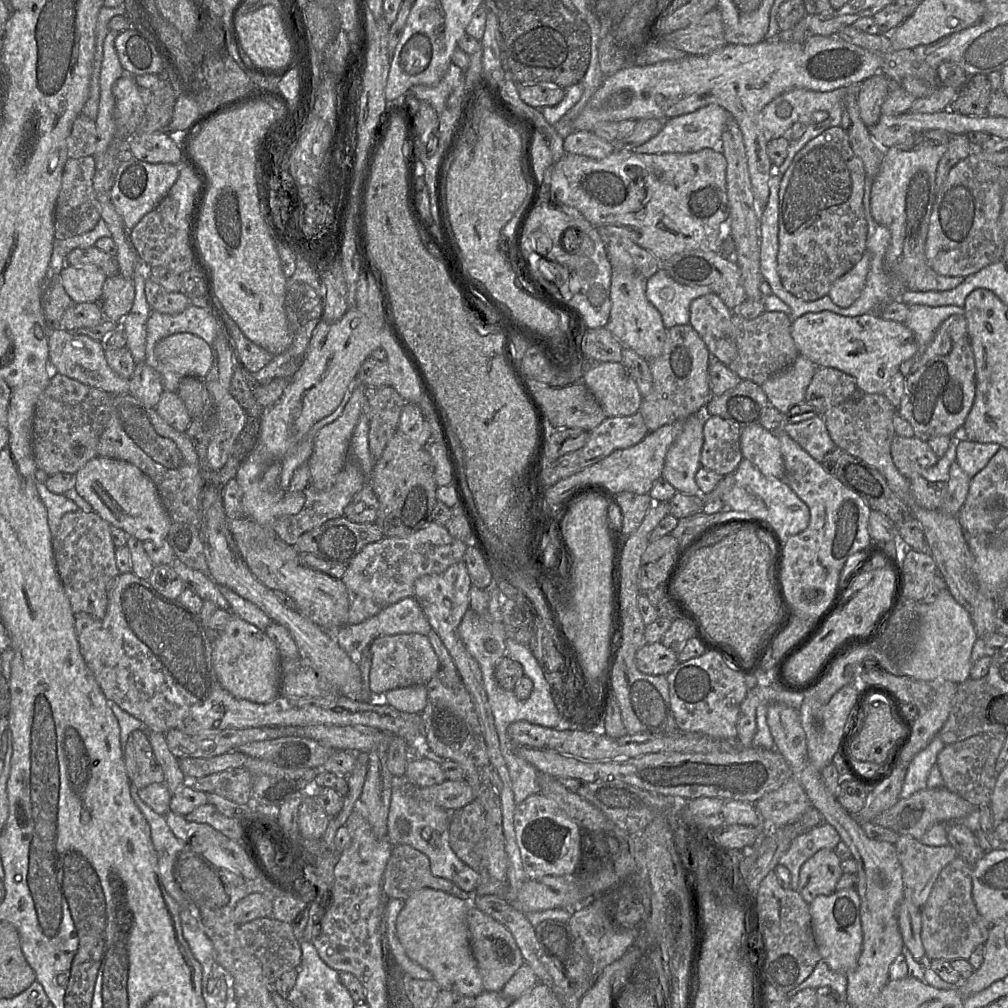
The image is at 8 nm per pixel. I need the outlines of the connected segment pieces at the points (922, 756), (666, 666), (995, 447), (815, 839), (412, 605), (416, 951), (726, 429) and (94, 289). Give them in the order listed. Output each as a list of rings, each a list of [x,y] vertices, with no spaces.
[[[937,735],[929,745],[920,751],[908,765],[900,798],[909,798],[914,793],[926,789],[929,773],[936,764],[938,754],[946,745]]]
[[[660,641],[645,643],[635,655],[638,670],[648,675],[667,675],[679,663],[677,653]]]
[[[963,440],[956,445],[956,462],[972,479],[988,464],[999,449],[1000,445],[997,443]]]
[[[827,823],[796,837],[778,861],[789,870],[790,888],[798,890],[800,868],[811,856],[824,848],[834,850],[840,841],[838,832]]]
[[[405,597],[399,600],[398,602],[387,606],[379,613],[364,620],[363,622],[357,624],[346,624],[341,626],[337,630],[327,630],[327,631],[332,631],[335,634],[338,645],[347,654],[349,654],[351,657],[358,658],[358,656],[364,651],[364,649],[366,649],[366,647],[369,646],[370,643],[379,636],[393,634],[410,634],[410,633],[418,633],[427,636],[431,630],[432,627],[416,599],[414,597]]]
[[[431,888],[414,892],[397,916],[396,933],[406,955],[433,974],[442,990],[477,997],[483,991],[482,978],[470,946],[467,913],[471,902]]]
[[[710,416],[704,424],[701,466],[722,476],[733,473],[743,459],[740,449],[741,428],[719,416]]]
[[[65,265],[59,273],[60,281],[73,303],[99,302],[106,274],[97,266]]]

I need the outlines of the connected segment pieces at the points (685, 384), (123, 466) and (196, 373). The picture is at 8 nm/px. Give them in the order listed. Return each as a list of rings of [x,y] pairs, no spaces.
[[[691,324],[675,325],[666,329],[661,354],[647,361],[652,372],[653,387],[650,394],[643,398],[638,411],[649,432],[677,420],[686,420],[699,410],[704,410],[714,397],[709,375],[710,352]]]
[[[96,456],[74,475],[77,493],[110,525],[142,542],[167,538],[173,521],[154,482],[135,465],[120,459]]]
[[[177,333],[161,339],[154,353],[166,369],[182,377],[204,379],[213,363],[212,346],[191,333]]]

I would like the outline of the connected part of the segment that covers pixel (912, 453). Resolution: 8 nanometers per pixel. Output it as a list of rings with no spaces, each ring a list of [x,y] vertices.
[[[895,435],[890,451],[896,468],[907,479],[921,475],[939,459],[926,441],[915,436],[908,438]]]

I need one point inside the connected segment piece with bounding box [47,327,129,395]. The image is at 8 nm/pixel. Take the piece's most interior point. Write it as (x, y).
(79, 357)

